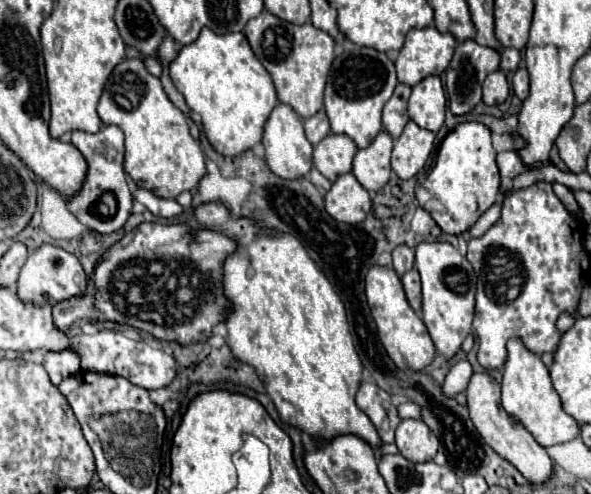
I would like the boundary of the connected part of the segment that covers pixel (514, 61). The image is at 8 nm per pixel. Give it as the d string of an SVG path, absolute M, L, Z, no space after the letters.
M503 48L503 52L501 52L501 70L503 72L511 72L511 70L515 70L517 68L517 64L519 64L519 50L515 50L515 48Z

